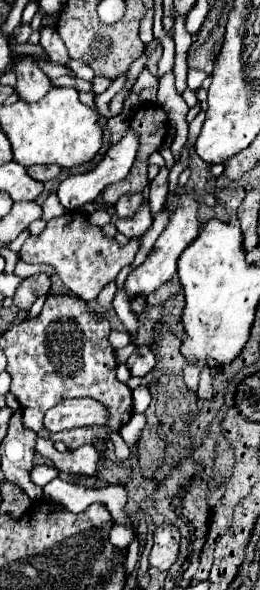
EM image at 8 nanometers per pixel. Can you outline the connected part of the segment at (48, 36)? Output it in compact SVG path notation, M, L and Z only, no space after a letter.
M42 28L40 46L44 48L44 52L50 56L50 60L52 60L54 64L64 66L64 62L68 60L66 46L64 46L64 42L60 40L60 36L58 36L58 32L56 32L54 28Z

